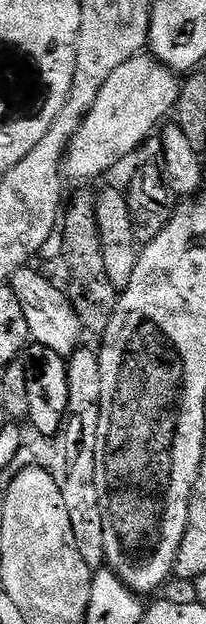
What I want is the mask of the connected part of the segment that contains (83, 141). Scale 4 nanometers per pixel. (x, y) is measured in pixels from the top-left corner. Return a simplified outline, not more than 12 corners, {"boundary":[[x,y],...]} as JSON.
{"boundary":[[153,56],[120,64],[62,160],[90,184],[133,155],[178,102]]}

